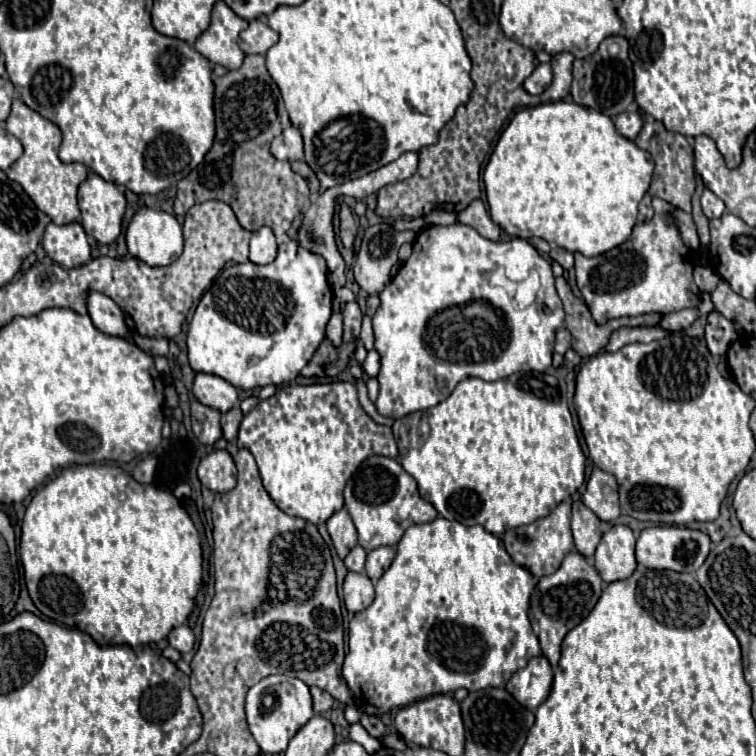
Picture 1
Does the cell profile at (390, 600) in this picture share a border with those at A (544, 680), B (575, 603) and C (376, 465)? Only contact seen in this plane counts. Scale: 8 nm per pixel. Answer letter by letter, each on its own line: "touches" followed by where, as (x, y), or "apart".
A: touches (520, 668)
B: touches (530, 619)
C: touches (414, 524)

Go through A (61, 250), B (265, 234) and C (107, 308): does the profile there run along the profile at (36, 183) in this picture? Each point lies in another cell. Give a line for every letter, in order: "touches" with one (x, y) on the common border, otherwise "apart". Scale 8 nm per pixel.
A: touches (62, 224)
B: apart
C: apart

